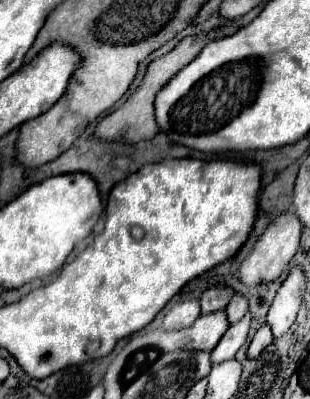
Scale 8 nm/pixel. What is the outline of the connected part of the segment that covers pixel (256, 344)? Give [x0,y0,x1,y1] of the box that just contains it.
[248,324,272,358]

